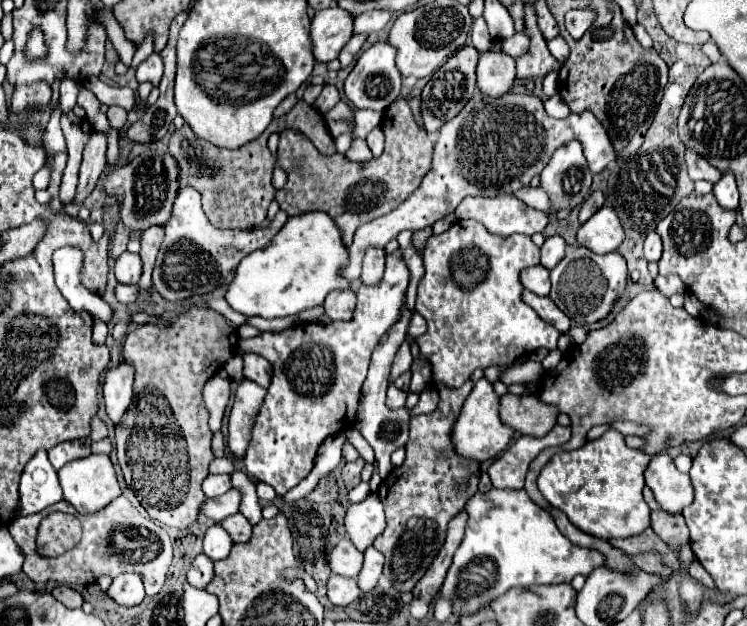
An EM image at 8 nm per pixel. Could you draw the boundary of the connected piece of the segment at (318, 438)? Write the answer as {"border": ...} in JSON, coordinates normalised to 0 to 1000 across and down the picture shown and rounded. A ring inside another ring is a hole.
{"border":[[[533,398],[517,407],[517,433],[506,455],[479,458],[479,487],[469,513],[444,513],[439,522],[402,516],[375,532],[353,529],[340,542],[319,548],[321,564],[345,564],[367,586],[364,612],[343,666],[327,733],[335,762],[359,772],[372,791],[380,791],[412,762],[428,708],[439,695],[471,682],[495,567],[509,538],[534,511],[546,449],[549,433],[538,398]]]}

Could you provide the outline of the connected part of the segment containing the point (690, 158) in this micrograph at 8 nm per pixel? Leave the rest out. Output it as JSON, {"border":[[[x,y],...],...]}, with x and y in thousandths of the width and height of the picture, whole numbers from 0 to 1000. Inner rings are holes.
{"border":[[[918,241],[918,264],[921,264],[921,280],[924,286],[934,289],[934,286],[945,286],[945,289],[953,289],[959,292],[959,286],[964,286],[964,273],[959,267],[953,267],[940,248],[929,244],[929,241]]]}

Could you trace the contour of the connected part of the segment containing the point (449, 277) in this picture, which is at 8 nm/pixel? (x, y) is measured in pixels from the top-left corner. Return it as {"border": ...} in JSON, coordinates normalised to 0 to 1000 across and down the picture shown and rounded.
{"border":[[[610,353],[597,372],[578,375],[568,401],[568,442],[560,452],[557,497],[570,510],[573,529],[557,542],[562,554],[562,573],[570,573],[578,586],[578,609],[605,621],[618,618],[618,612],[637,593],[667,580],[688,580],[693,570],[704,570],[723,554],[734,561],[744,558],[750,532],[726,513],[712,490],[699,481],[699,452],[693,446],[696,433],[710,423],[723,420],[723,398],[704,375],[659,375],[645,356],[637,353]]]}

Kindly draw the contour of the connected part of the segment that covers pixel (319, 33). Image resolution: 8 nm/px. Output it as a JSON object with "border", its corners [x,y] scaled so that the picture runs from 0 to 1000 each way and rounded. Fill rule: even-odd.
{"border":[[[455,11],[423,18],[415,40],[420,94],[426,101],[442,101],[444,94],[452,94],[455,78],[471,59],[471,40],[474,30]]]}

